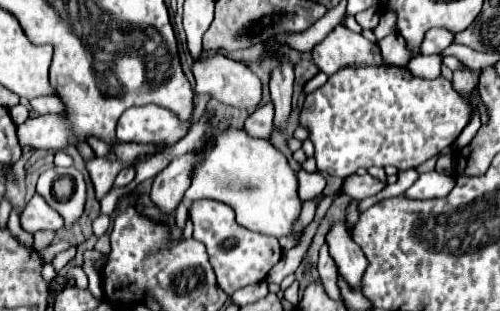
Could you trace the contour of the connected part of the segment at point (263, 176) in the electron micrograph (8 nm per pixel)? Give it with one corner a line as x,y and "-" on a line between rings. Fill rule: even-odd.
211,128
207,138
211,138
211,142
205,144
207,150
201,152
203,158
191,172
191,186
185,192
185,202
203,198
217,200
231,206
239,226
247,230
277,238
291,234
301,212
301,200
297,194
297,176
285,154
269,140
253,138
239,128

